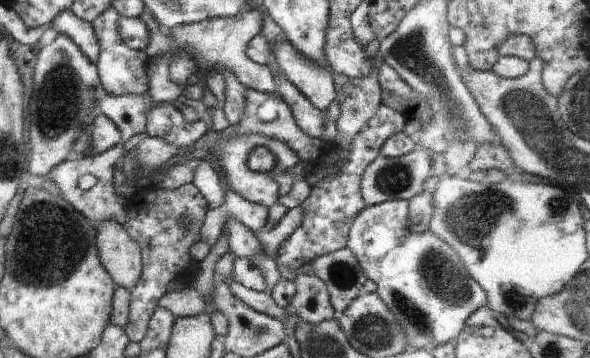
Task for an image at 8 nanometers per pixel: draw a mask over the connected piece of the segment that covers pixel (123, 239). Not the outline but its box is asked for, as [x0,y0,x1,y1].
[96,221,142,290]

